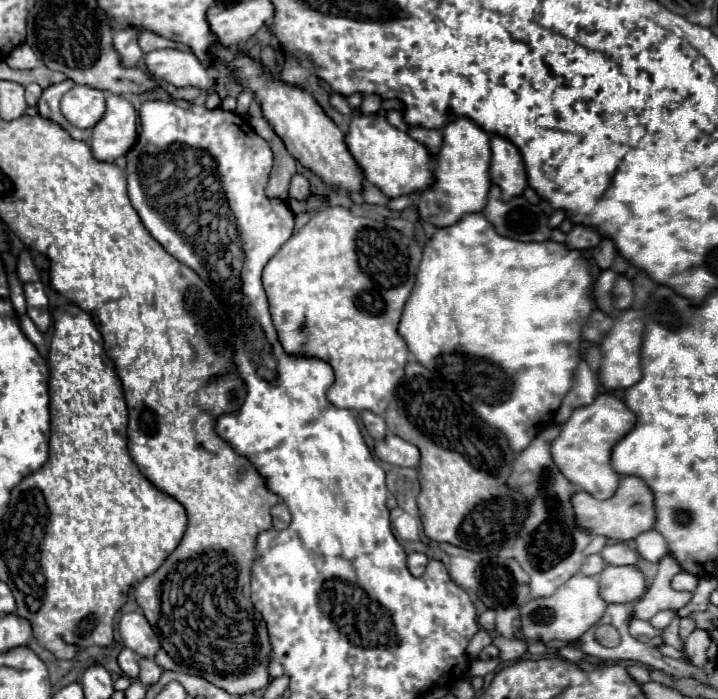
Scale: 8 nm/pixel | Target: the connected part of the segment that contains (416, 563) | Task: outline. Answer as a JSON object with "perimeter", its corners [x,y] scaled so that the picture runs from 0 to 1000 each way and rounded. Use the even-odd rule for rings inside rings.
{"perimeter":[[[585,790],[568,793],[568,815],[574,824],[588,824],[593,807],[596,807],[596,798],[591,793],[585,793]]]}

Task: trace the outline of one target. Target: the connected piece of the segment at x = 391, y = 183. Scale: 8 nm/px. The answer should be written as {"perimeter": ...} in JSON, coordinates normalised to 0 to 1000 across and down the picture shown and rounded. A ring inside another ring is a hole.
{"perimeter":[[[493,157],[487,186],[482,192],[482,206],[487,220],[504,240],[507,255],[529,269],[540,283],[591,275],[604,263],[599,243],[602,229],[596,215],[585,203],[574,200],[565,189],[557,189],[554,183],[540,177],[532,163],[504,166],[499,157]]]}

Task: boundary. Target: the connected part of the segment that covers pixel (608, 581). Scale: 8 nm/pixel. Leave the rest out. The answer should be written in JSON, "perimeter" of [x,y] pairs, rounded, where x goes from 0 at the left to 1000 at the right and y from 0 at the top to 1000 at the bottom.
{"perimeter":[[[844,810],[841,818],[836,818],[833,833],[836,853],[847,864],[880,864],[900,847],[897,821],[889,813]]]}

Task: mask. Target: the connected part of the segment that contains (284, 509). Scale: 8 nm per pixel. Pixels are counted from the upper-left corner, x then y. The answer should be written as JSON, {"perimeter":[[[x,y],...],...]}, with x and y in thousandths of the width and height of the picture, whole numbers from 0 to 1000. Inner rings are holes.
{"perimeter":[[[387,718],[382,727],[379,727],[379,747],[382,747],[382,755],[384,758],[396,758],[401,755],[404,750],[404,732],[401,732],[401,724],[396,718]]]}

